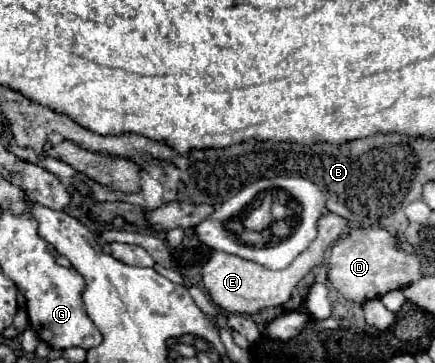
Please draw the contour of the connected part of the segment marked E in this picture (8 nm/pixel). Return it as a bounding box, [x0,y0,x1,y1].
[202,212,348,314]

